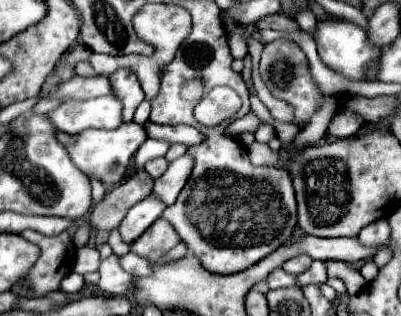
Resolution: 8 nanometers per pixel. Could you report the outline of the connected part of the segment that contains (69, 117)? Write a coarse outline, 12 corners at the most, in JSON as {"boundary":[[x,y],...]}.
{"boundary":[[116,97],[66,101],[48,121],[64,133],[116,129]]}

